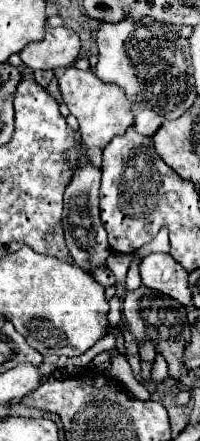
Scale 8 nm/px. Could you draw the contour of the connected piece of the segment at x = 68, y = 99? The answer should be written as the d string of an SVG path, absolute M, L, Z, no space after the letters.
M69 66L59 74L57 80L59 80L63 102L67 104L69 112L79 120L81 144L67 152L67 162L71 170L77 170L79 166L89 164L89 156L87 156L89 148L103 150L109 144L109 140L113 140L113 136L125 134L125 130L133 124L133 114L129 110L129 102L125 100L123 90L113 84L101 82L93 72L81 72L75 66Z

